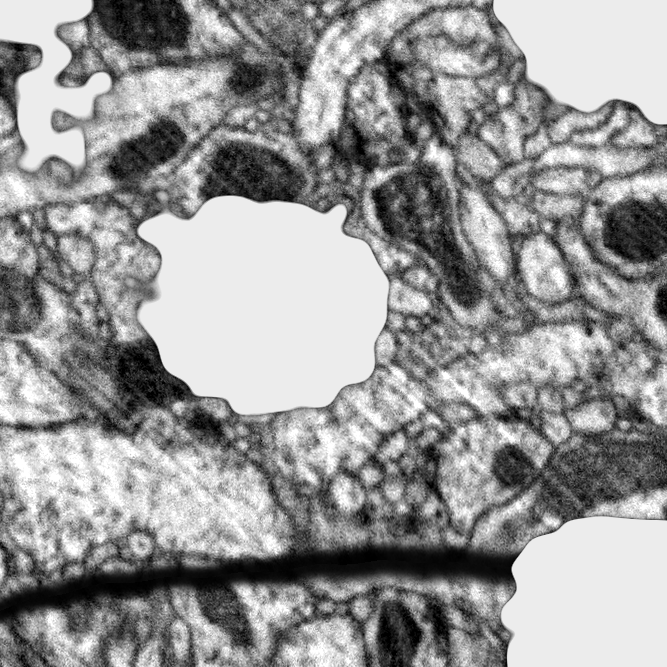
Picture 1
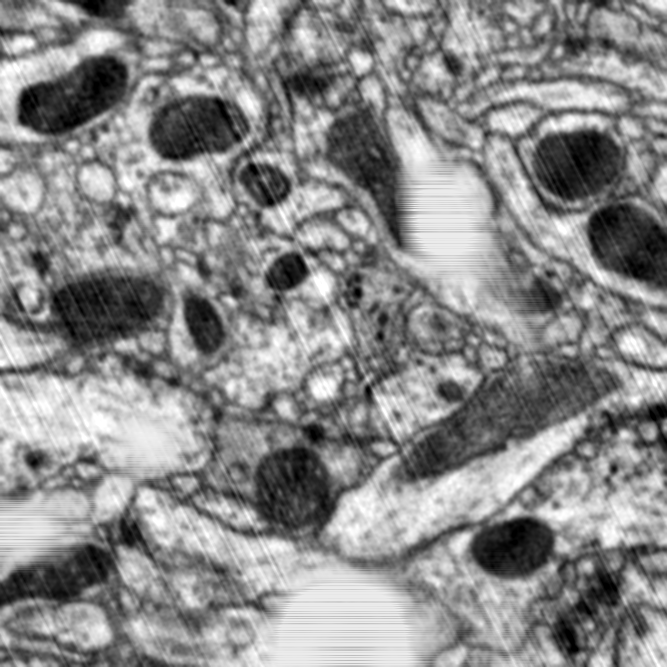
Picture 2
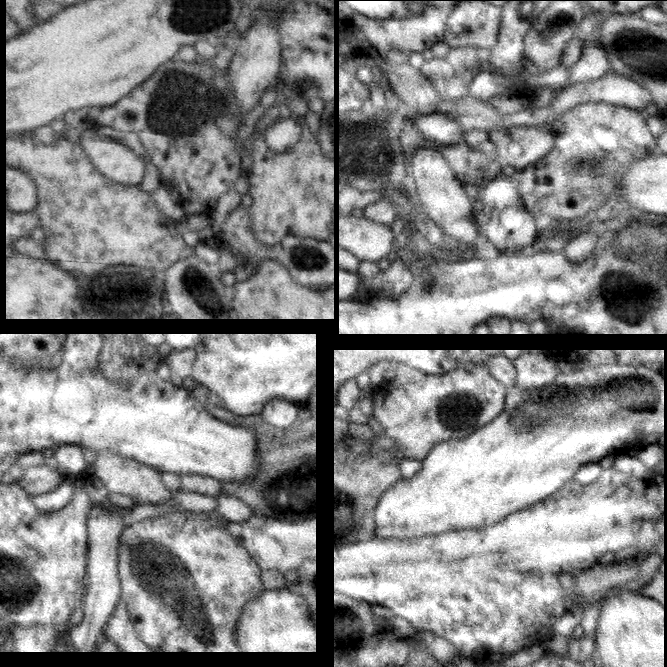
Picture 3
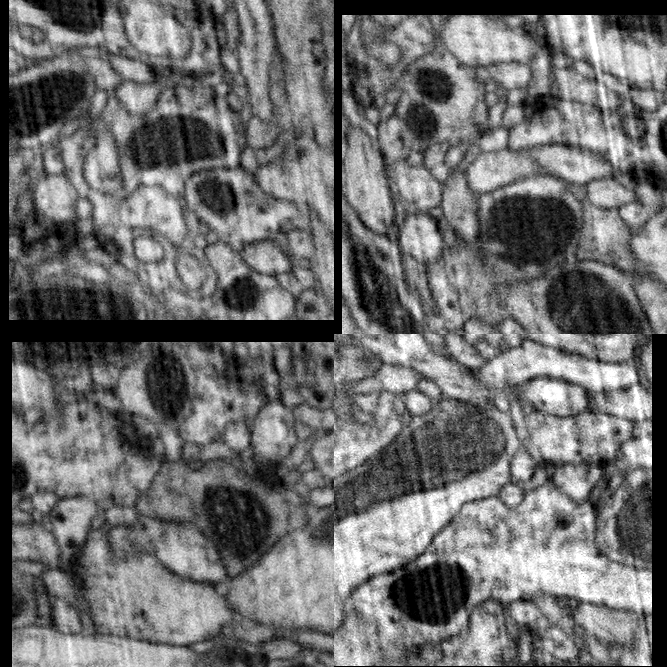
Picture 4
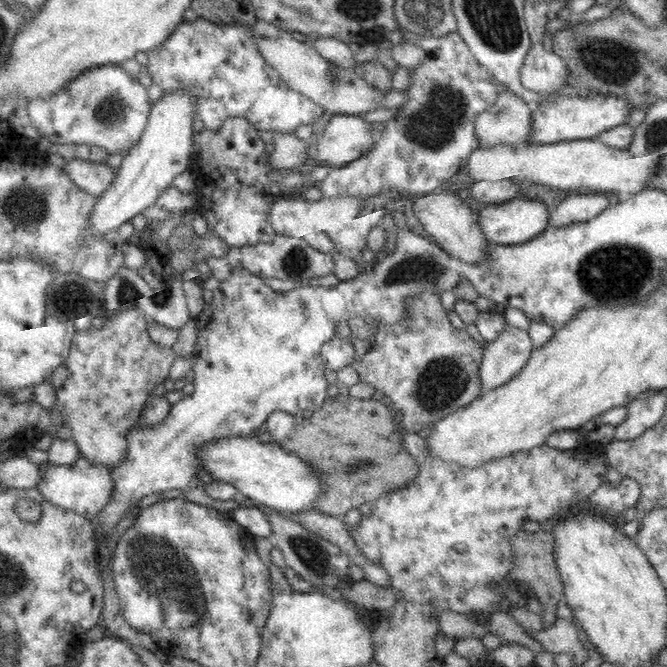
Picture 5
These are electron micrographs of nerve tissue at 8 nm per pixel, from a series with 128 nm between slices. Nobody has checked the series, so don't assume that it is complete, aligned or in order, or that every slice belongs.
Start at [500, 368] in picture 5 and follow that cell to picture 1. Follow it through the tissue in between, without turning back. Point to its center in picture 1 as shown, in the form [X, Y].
[598, 416]

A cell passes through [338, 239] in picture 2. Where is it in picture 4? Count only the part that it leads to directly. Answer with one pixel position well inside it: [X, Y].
[267, 258]

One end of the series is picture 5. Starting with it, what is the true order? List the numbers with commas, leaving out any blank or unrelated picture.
5, 3, 1, 2, 4

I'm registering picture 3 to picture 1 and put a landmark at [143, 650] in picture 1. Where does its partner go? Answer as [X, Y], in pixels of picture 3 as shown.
[81, 618]

